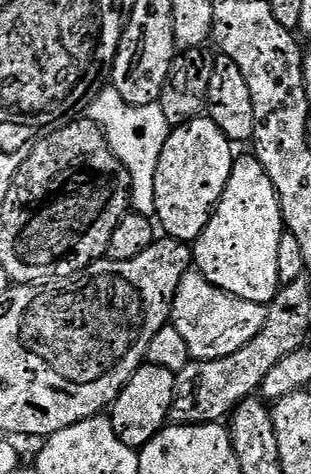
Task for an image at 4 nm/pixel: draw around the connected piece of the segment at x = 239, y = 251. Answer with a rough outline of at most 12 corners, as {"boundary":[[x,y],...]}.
{"boundary":[[238,154],[192,244],[211,285],[277,295],[281,206],[256,154]]}

